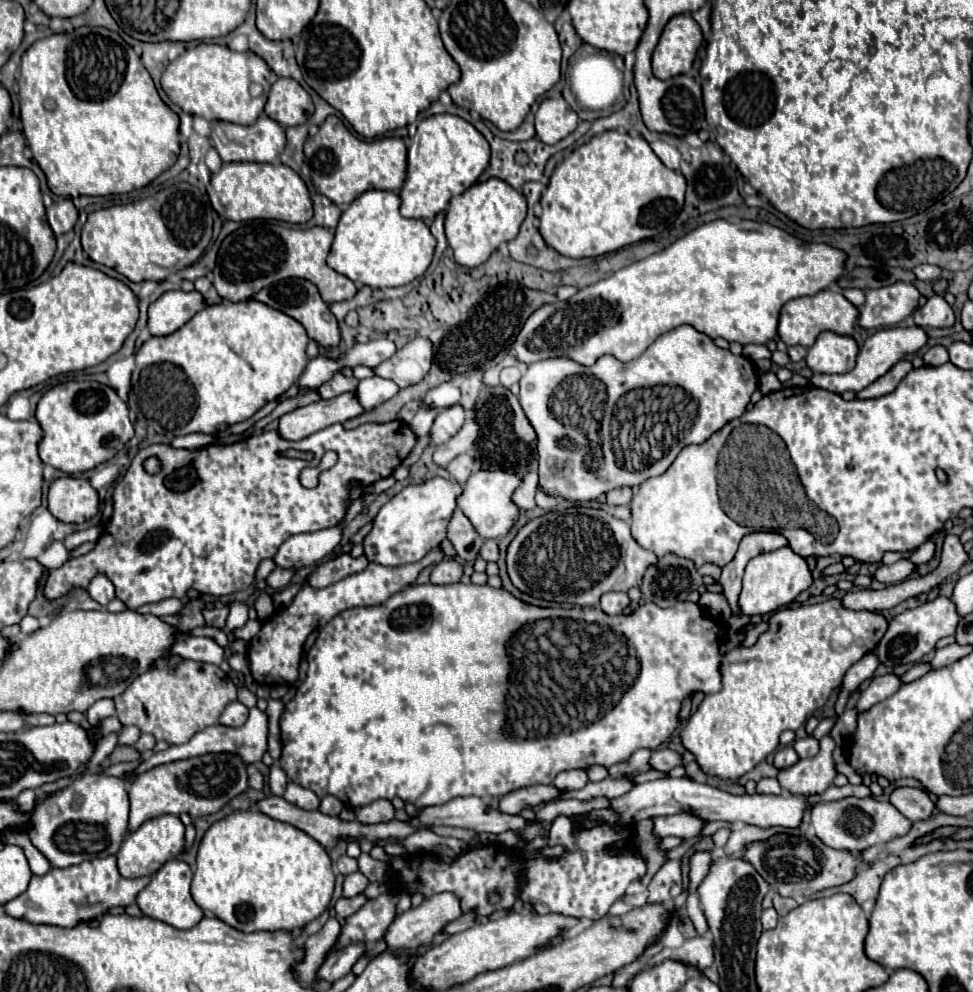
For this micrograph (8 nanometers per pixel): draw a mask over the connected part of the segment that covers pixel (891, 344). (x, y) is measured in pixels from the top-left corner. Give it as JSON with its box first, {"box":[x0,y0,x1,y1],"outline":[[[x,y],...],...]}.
{"box":[811,326,927,392],"outline":[[[911,326],[911,328],[889,328],[889,330],[877,330],[875,334],[871,334],[863,348],[859,350],[857,354],[857,360],[855,360],[855,368],[845,372],[845,374],[813,374],[811,376],[811,384],[813,386],[819,386],[819,388],[825,388],[825,390],[831,390],[831,392],[845,392],[845,390],[853,390],[853,392],[859,392],[863,390],[865,386],[873,384],[877,378],[881,378],[883,374],[887,374],[887,370],[891,370],[891,366],[895,366],[895,362],[899,362],[901,358],[905,358],[907,354],[911,352],[917,352],[919,348],[923,348],[927,342],[927,334],[923,328],[919,326]]]}

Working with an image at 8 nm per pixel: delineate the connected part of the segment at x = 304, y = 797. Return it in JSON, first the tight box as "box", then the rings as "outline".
{"box":[283,782,319,810],"outline":[[[295,782],[287,784],[283,798],[303,810],[317,810],[319,808],[319,798],[311,790],[307,790],[303,786],[295,786]]]}

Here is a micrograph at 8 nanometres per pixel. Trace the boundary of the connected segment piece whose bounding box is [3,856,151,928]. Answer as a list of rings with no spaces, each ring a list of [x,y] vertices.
[[[115,856],[93,858],[81,862],[79,866],[69,868],[51,868],[45,876],[33,876],[31,886],[19,898],[7,902],[5,912],[13,918],[23,918],[35,924],[53,924],[53,926],[75,926],[81,920],[97,926],[97,918],[105,914],[111,906],[129,906],[135,902],[135,894],[151,882],[151,876],[141,878],[123,878],[117,870]]]

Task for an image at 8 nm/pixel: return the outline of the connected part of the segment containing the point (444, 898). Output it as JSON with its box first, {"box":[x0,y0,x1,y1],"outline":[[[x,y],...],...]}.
{"box":[385,892,463,950],"outline":[[[439,892],[425,898],[419,906],[403,912],[391,930],[385,934],[387,950],[425,946],[431,938],[441,932],[449,922],[457,920],[463,914],[461,900],[453,892]]]}

